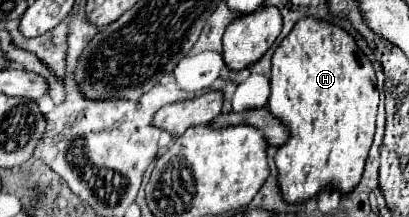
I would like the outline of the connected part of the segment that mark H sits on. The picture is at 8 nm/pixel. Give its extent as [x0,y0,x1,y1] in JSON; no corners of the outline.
[269,17,379,201]

